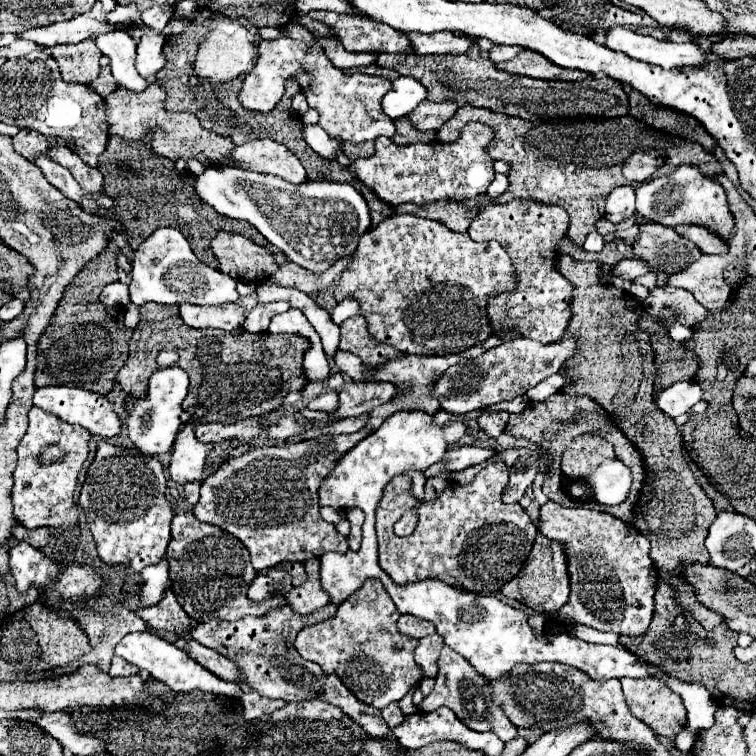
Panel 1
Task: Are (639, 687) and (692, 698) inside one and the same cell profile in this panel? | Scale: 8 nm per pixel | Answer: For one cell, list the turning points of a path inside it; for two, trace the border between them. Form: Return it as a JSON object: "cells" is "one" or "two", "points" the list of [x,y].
{"cells":"two","points":[[665,682],[672,691],[681,696],[683,704],[688,710],[688,725]]}

